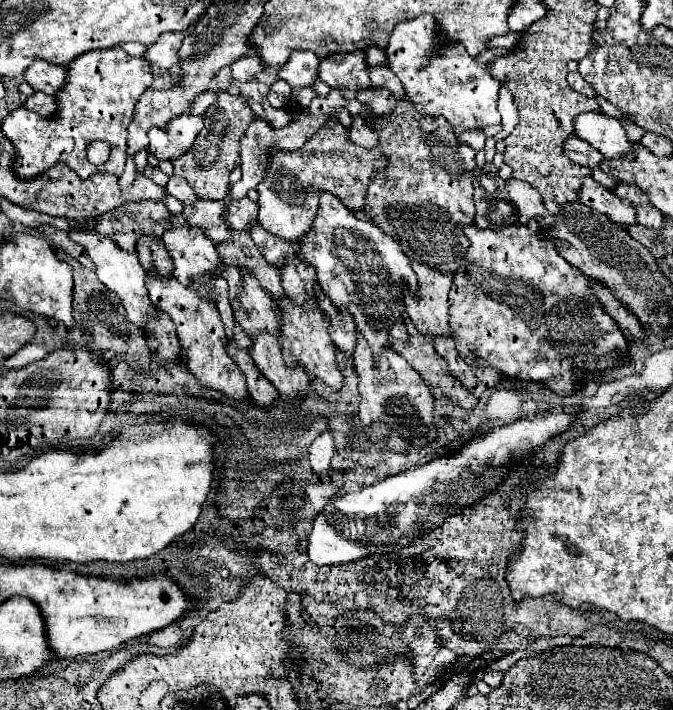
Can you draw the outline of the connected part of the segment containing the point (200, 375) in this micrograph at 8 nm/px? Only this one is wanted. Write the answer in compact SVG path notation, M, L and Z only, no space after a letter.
M151 273L151 275L147 275L147 289L149 289L151 303L157 309L165 311L173 319L175 329L177 329L177 337L179 337L179 343L183 349L183 363L195 375L199 385L205 389L219 391L225 397L231 397L235 401L249 399L249 393L245 387L245 377L239 371L239 367L235 365L235 361L227 355L229 341L225 337L223 321L219 317L217 307L205 299L199 299L197 291L193 291L191 287L183 287L173 277L167 281L159 281Z

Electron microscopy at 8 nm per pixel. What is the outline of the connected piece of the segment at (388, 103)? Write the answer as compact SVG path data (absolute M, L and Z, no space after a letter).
M363 89L363 91L357 91L357 101L361 101L367 107L371 107L371 111L377 117L391 115L393 109L395 109L395 99L393 99L393 95L391 95L389 89L381 89L381 91Z

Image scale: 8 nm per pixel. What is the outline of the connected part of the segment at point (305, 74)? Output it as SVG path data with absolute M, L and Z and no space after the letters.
M293 51L279 75L291 87L311 87L319 79L319 59L311 51Z

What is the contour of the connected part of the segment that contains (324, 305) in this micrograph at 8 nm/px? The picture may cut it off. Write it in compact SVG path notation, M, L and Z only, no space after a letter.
M315 285L319 299L319 307L323 309L323 313L329 317L329 333L337 345L339 351L343 351L349 359L353 359L353 349L357 345L357 327L355 321L351 319L351 315L347 311L339 311L331 305L329 297L319 289L319 285Z

